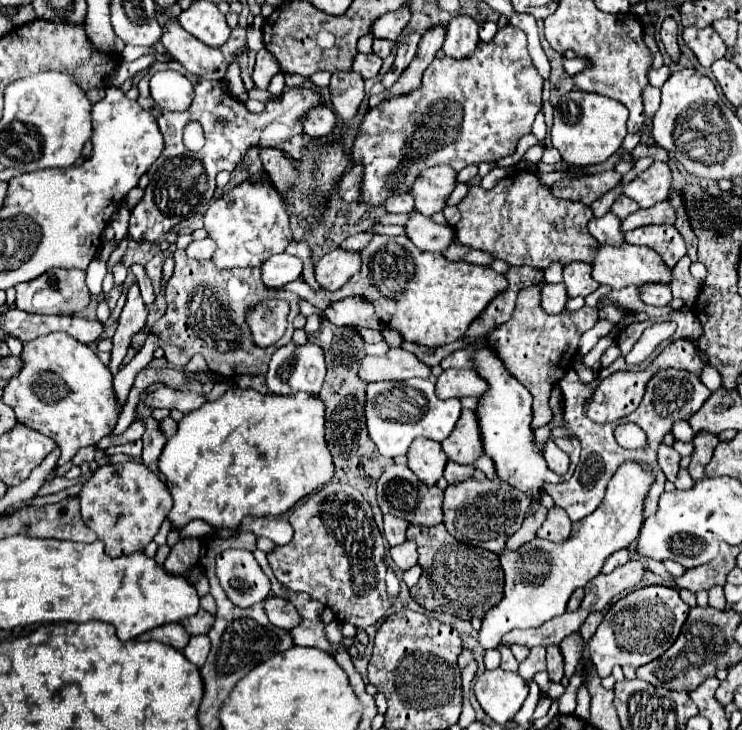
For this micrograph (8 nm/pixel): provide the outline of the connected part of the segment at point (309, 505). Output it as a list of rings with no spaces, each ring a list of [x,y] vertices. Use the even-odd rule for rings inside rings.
[[[328,482],[326,486],[316,490],[302,506],[294,508],[290,524],[294,528],[292,542],[276,546],[272,552],[268,552],[268,562],[278,582],[294,592],[306,592],[314,600],[320,600],[334,612],[338,622],[350,622],[362,628],[376,624],[392,608],[396,600],[386,592],[388,564],[384,566],[384,538],[376,528],[368,500],[356,488],[348,484]]]

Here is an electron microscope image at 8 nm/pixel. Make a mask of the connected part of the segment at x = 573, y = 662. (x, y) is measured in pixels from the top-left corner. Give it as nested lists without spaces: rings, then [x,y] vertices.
[[[574,632],[574,634],[570,634],[566,640],[562,640],[562,642],[560,642],[560,648],[562,648],[564,660],[566,660],[564,676],[566,676],[566,678],[570,678],[570,676],[578,670],[578,666],[580,666],[582,658],[584,658],[586,642],[580,638],[580,634],[578,634],[578,632]]]

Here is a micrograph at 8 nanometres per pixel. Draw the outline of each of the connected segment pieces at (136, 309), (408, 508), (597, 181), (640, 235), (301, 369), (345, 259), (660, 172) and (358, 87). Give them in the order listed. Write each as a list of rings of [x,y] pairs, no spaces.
[[[134,284],[130,286],[128,290],[128,300],[126,300],[126,306],[120,314],[120,320],[118,320],[118,328],[116,328],[116,334],[114,334],[114,348],[112,348],[112,354],[110,354],[110,364],[108,364],[108,370],[112,374],[116,374],[122,366],[122,360],[130,348],[130,340],[136,332],[142,330],[144,322],[146,322],[146,314],[148,314],[148,308],[144,306],[142,302],[142,296],[140,296],[140,288]]]
[[[402,464],[390,466],[378,480],[378,504],[380,504],[382,512],[384,514],[390,512],[398,518],[404,518],[410,524],[418,524],[418,526],[440,524],[444,520],[442,500],[444,500],[444,492],[438,486],[426,486],[424,482],[418,482],[418,478],[414,478],[412,470]]]
[[[616,170],[602,172],[602,174],[588,174],[588,176],[576,176],[576,178],[564,178],[552,186],[552,192],[558,198],[566,200],[578,200],[584,206],[590,206],[594,200],[598,200],[602,194],[618,186],[622,180],[622,174]]]
[[[666,224],[642,226],[638,230],[632,230],[626,234],[626,242],[658,250],[658,254],[662,254],[662,258],[666,258],[666,264],[670,266],[674,266],[686,254],[686,242],[682,234],[674,226]]]
[[[288,342],[272,354],[266,384],[272,394],[318,394],[324,376],[324,350],[318,344],[306,342],[304,346],[296,346],[294,342]]]
[[[336,248],[316,264],[316,280],[324,290],[340,290],[362,266],[358,250]]]
[[[654,162],[646,172],[634,178],[622,194],[638,202],[640,208],[650,208],[664,202],[672,194],[672,170],[666,162]]]
[[[354,70],[334,72],[330,80],[330,94],[336,114],[344,120],[350,120],[364,100],[364,78]]]

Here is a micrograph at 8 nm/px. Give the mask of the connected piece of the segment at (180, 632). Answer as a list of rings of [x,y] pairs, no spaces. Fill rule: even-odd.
[[[166,624],[166,626],[158,626],[152,630],[152,638],[164,644],[170,644],[178,650],[184,650],[184,646],[190,640],[190,634],[186,632],[186,628],[182,624]]]

